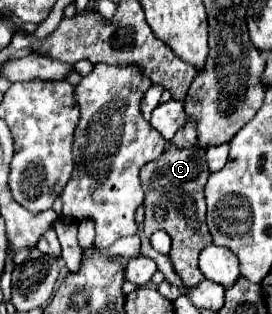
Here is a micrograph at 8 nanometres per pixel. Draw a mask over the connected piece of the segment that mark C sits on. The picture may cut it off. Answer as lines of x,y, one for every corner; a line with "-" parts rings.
194,145
194,147
168,147
158,159
150,161
140,171
140,181
144,187
144,233
152,235
154,231
162,229
170,235
172,247
170,247
170,261
174,265
174,271
182,279
184,287
192,289
206,277
198,269
198,255
204,247
212,245
212,235
206,227
206,201
204,201
204,187
210,175
208,163
204,159
206,149

